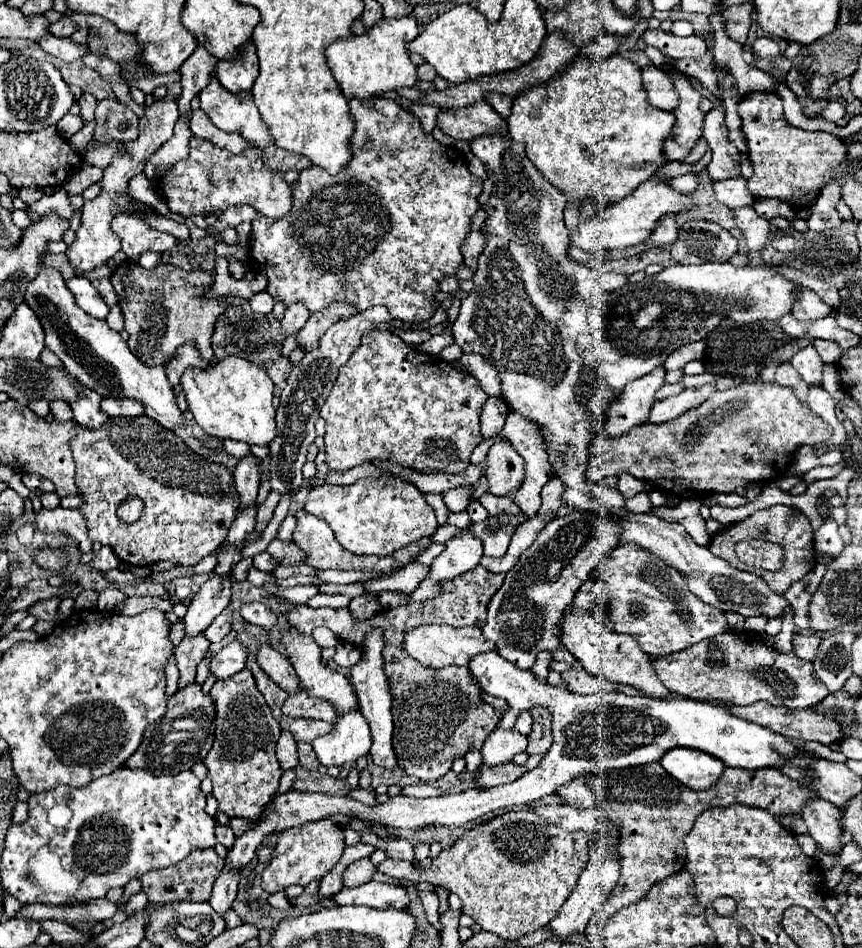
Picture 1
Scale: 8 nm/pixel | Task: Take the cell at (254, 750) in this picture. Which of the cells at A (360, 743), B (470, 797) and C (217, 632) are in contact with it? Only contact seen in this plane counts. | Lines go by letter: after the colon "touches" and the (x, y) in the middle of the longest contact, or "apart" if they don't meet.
A: apart
B: touches (266, 808)
C: apart

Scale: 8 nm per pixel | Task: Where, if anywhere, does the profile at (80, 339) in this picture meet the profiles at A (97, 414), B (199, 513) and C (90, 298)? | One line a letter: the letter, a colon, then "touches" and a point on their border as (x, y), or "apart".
A: touches (91, 390)
B: touches (158, 422)
C: touches (80, 306)

